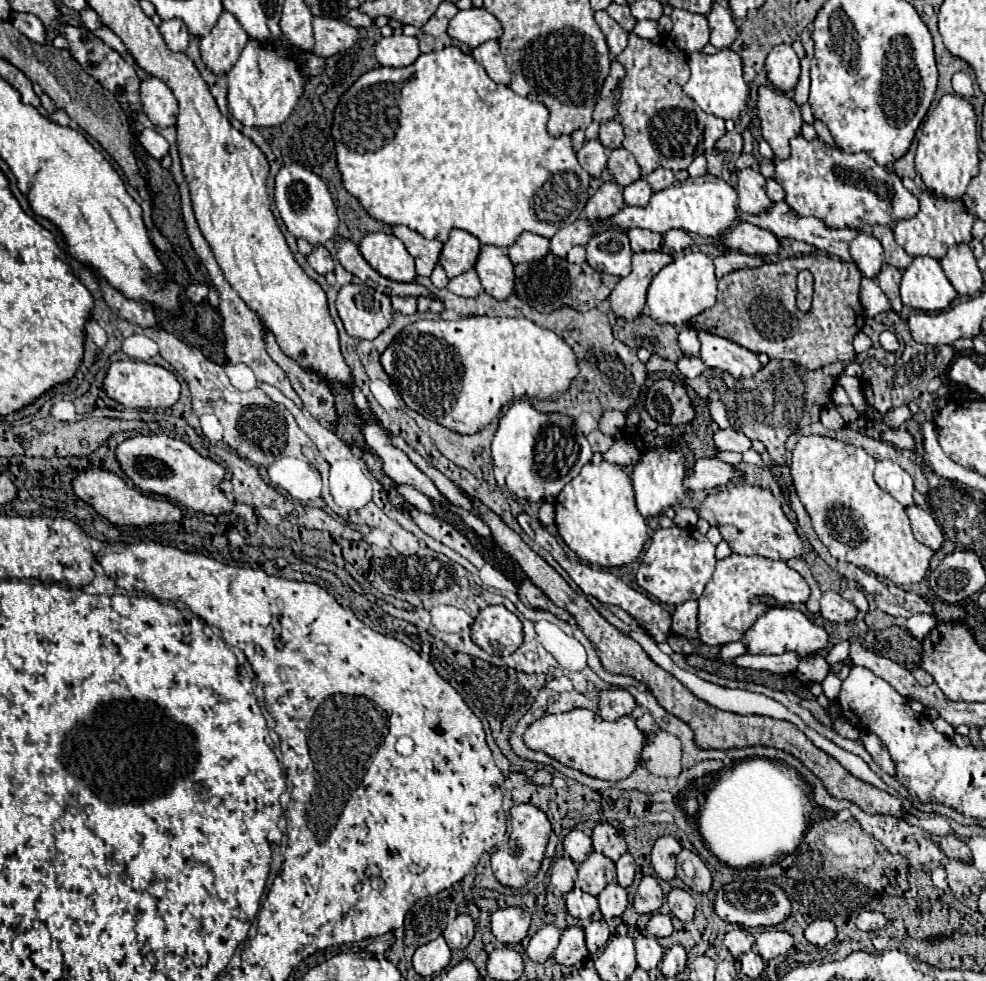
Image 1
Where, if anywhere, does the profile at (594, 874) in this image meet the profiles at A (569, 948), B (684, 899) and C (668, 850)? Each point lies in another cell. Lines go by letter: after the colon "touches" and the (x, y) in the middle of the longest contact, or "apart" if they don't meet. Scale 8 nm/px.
A: apart
B: apart
C: apart

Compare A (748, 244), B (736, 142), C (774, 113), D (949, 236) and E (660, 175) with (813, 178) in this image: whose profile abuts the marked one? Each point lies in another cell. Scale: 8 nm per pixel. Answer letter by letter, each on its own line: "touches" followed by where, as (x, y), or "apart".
A: apart
B: apart
C: touches (789, 148)
D: touches (918, 201)
E: apart

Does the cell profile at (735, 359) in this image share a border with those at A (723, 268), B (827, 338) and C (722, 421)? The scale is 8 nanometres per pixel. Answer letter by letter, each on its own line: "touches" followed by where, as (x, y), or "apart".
A: apart
B: touches (730, 340)
C: apart

